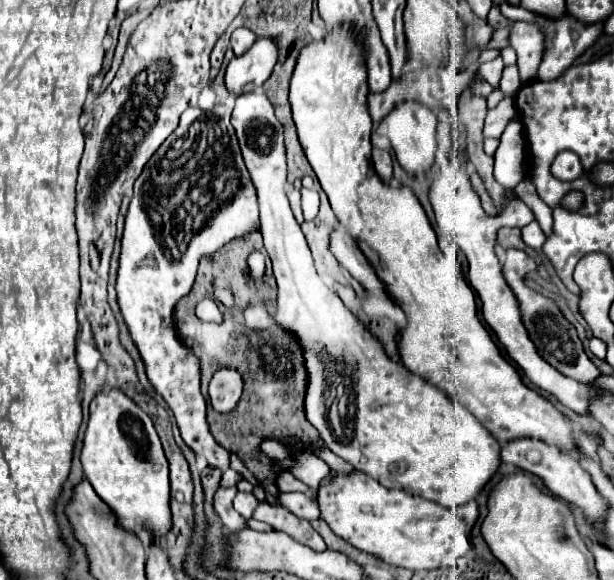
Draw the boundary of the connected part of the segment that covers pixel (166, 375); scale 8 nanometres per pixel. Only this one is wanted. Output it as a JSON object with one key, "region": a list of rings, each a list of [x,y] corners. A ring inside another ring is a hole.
{"region":[[[217,105],[211,111],[187,109],[181,115],[179,127],[167,137],[167,141],[159,147],[159,151],[149,159],[147,167],[135,181],[135,195],[131,199],[129,213],[125,219],[125,233],[121,241],[121,259],[119,259],[119,273],[117,273],[119,307],[127,321],[131,337],[145,361],[149,381],[173,411],[183,441],[195,453],[203,455],[209,465],[219,469],[229,467],[229,451],[215,441],[205,421],[205,399],[199,391],[201,365],[197,355],[177,337],[177,331],[173,327],[173,309],[181,297],[189,295],[197,275],[199,261],[203,257],[213,255],[215,251],[219,251],[223,245],[227,245],[237,237],[245,237],[253,231],[259,231],[257,191],[243,163],[233,125],[229,123],[231,111],[233,111],[231,105]],[[231,183],[237,183],[237,195],[233,197],[229,197]]]}

